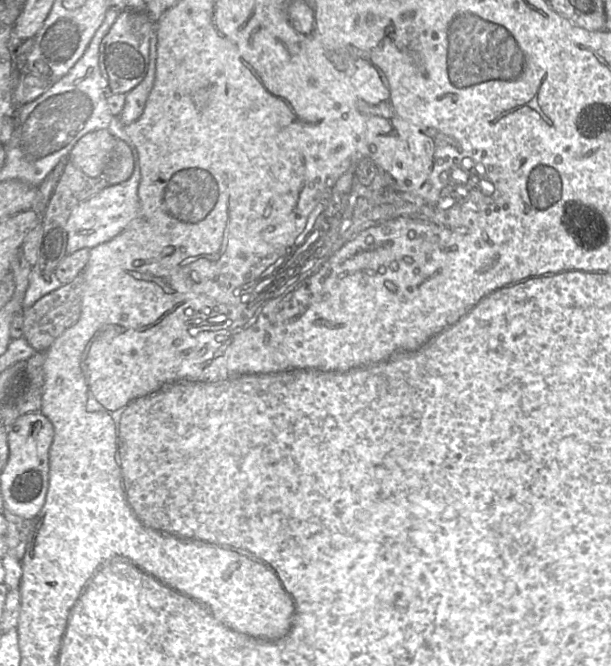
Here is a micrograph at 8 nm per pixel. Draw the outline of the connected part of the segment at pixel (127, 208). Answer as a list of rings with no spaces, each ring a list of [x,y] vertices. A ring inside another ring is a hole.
[[[113,116],[107,129],[115,138],[121,139],[129,145],[134,159],[133,173],[126,181],[104,188],[90,198],[80,202],[72,210],[67,221],[67,255],[82,248],[92,249],[111,240],[120,234],[139,212],[138,188],[141,180],[139,157],[137,149],[126,134],[124,127],[125,125],[119,117]]]

